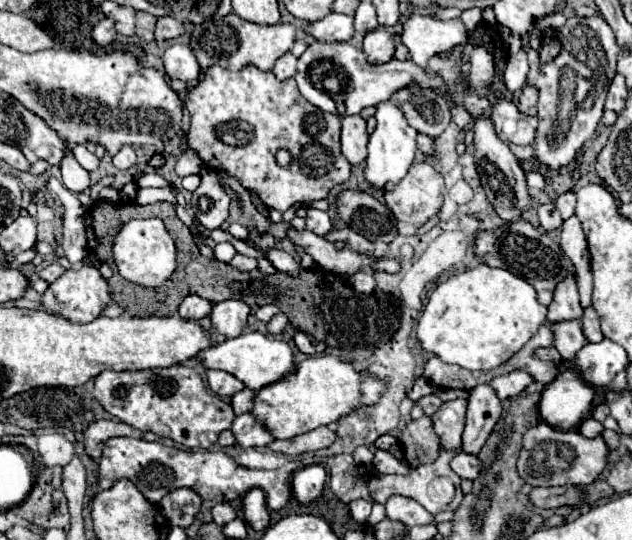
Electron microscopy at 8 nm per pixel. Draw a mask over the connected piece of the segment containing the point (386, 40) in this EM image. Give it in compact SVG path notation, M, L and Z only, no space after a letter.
M384 27L370 31L362 41L362 51L368 55L366 59L370 59L370 63L388 63L394 55L394 49L396 49L394 33Z

